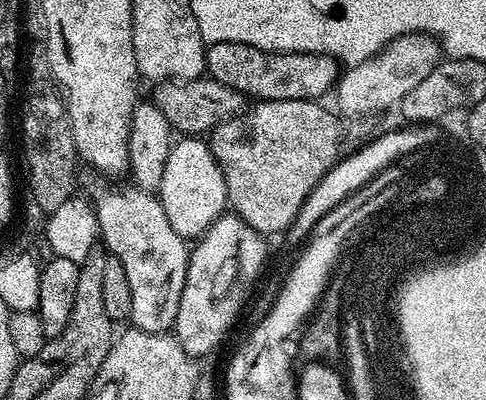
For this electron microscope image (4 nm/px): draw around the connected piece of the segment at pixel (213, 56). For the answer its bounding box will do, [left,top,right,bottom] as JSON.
[205,42,339,101]

